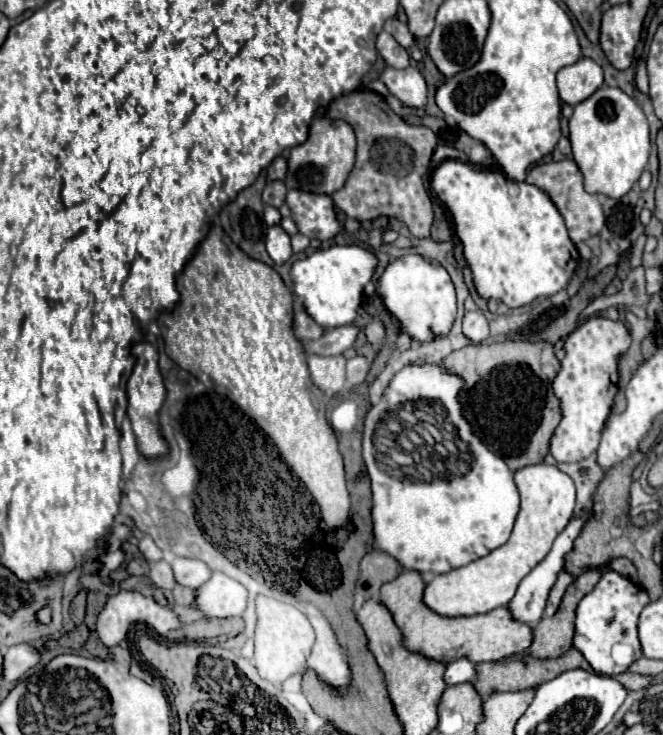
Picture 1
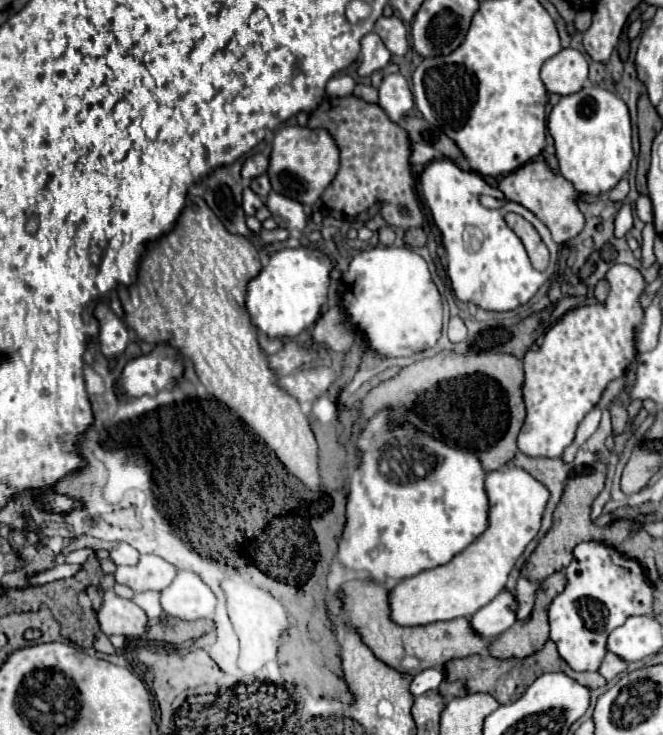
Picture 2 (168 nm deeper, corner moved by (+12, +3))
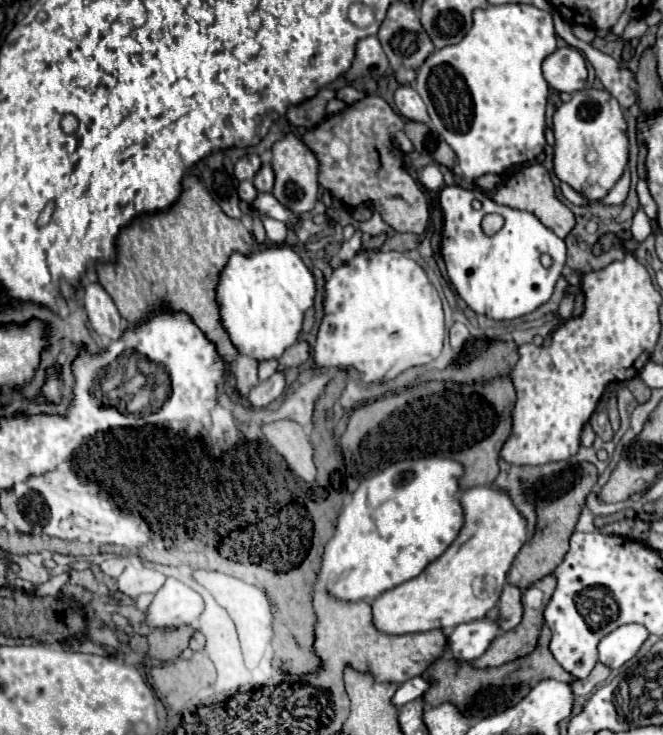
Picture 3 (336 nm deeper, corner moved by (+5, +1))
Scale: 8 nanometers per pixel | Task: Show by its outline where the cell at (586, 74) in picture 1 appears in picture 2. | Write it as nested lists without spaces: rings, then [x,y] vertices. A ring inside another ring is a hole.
[[[564,48],[544,62],[540,78],[548,92],[568,96],[584,86],[588,78],[588,62],[578,50]]]

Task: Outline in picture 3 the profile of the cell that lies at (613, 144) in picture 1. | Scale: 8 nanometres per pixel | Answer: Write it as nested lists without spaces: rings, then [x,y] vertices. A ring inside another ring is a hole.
[[[579,90],[573,98],[557,108],[553,114],[553,170],[561,182],[567,182],[573,190],[583,194],[589,202],[599,202],[621,178],[629,160],[627,122],[619,102],[605,90]],[[595,152],[595,160],[589,162],[587,154]]]

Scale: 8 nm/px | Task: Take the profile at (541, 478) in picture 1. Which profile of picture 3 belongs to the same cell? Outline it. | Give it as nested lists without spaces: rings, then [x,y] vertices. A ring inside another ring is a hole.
[[[483,486],[483,488],[469,488],[461,494],[461,508],[463,508],[463,528],[453,540],[453,544],[435,558],[419,576],[383,592],[371,602],[373,612],[373,626],[385,634],[413,634],[413,632],[427,632],[427,630],[451,630],[457,624],[473,622],[485,618],[487,612],[497,604],[499,592],[507,582],[507,572],[511,568],[513,558],[517,556],[519,548],[527,542],[525,518],[515,510],[509,496],[499,492],[499,488]]]

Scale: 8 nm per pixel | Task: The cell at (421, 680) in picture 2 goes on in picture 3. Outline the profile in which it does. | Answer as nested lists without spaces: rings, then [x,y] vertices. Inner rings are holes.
[[[421,676],[411,678],[411,680],[403,682],[403,684],[397,688],[395,696],[391,698],[391,704],[393,704],[393,706],[403,706],[403,704],[407,704],[407,702],[423,696],[425,690],[427,690],[427,680],[425,680],[425,678],[421,678]]]

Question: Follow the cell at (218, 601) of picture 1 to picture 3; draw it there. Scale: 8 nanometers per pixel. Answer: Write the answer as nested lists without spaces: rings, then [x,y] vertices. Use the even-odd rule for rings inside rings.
[[[167,578],[145,610],[145,624],[149,628],[191,626],[197,622],[201,612],[203,598],[183,582]]]

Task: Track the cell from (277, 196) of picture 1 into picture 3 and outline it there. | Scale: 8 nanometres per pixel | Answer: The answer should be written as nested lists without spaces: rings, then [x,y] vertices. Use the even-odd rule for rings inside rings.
[[[271,164],[261,166],[261,170],[253,178],[253,186],[257,188],[257,192],[271,192],[271,188],[273,188],[273,168],[271,168]]]

